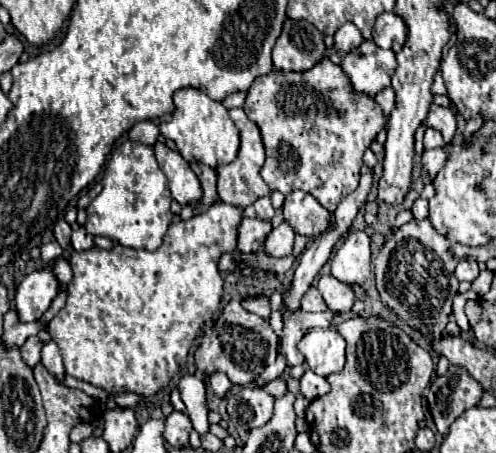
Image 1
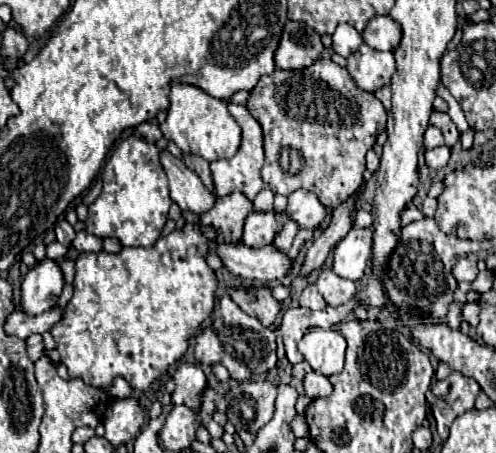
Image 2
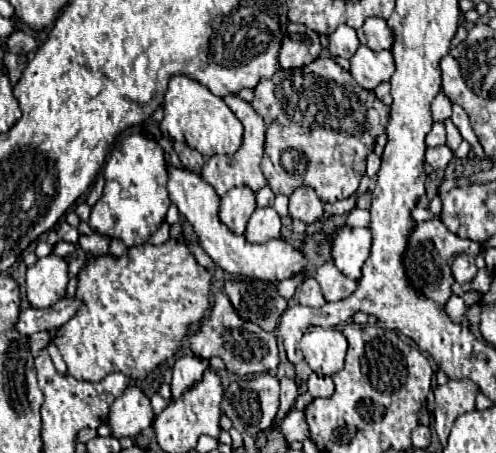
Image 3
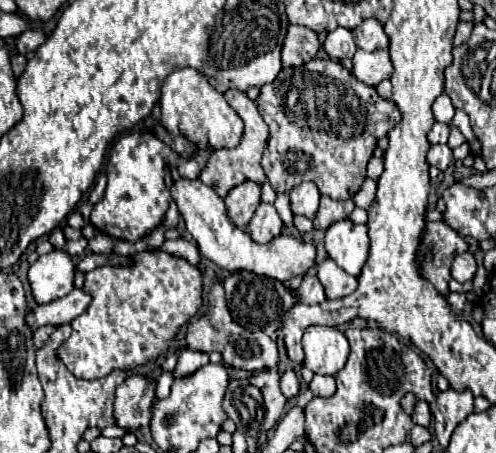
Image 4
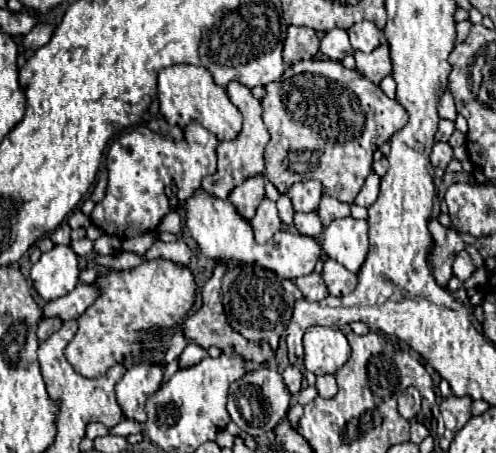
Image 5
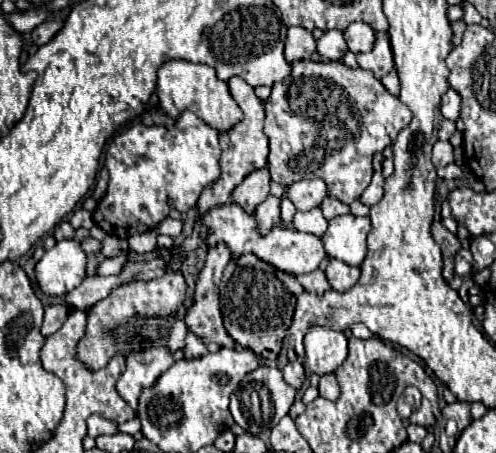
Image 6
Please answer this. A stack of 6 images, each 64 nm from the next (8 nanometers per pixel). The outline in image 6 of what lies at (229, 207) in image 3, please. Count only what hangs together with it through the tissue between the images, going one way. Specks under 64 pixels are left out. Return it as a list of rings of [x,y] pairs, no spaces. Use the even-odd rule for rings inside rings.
[[[260,168],[252,174],[248,174],[242,184],[238,184],[232,192],[232,200],[244,208],[248,214],[252,214],[256,210],[256,206],[260,202],[266,200],[268,196],[268,190],[270,190],[270,176],[268,176],[268,170],[266,168]]]

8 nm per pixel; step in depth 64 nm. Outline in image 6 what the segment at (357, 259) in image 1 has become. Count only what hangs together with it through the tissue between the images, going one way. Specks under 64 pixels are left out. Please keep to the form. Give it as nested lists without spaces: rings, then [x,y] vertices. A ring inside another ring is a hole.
[[[336,216],[330,220],[326,234],[322,236],[324,250],[330,258],[342,260],[350,266],[360,266],[366,256],[366,236],[370,232],[370,220],[362,216]]]

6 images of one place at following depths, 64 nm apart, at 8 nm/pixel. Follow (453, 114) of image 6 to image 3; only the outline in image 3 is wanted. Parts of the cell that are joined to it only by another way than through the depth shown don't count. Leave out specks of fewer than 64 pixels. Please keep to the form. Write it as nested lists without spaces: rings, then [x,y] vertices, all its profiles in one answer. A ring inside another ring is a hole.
[[[440,92],[440,94],[434,98],[434,102],[432,102],[432,116],[434,116],[436,122],[442,122],[442,120],[450,118],[450,114],[452,114],[450,100],[446,98],[444,92]]]

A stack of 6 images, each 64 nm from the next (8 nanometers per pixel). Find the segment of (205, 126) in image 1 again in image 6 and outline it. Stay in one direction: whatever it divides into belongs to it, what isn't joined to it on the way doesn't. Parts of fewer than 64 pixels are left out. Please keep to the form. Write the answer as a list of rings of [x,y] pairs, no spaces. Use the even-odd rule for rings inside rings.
[[[170,60],[170,62],[166,62],[158,70],[156,94],[160,98],[162,110],[170,118],[176,120],[184,110],[190,110],[200,120],[204,120],[208,126],[218,130],[220,134],[228,132],[230,128],[234,128],[242,120],[240,106],[232,100],[232,96],[228,92],[228,84],[218,80],[214,68],[210,68],[206,64],[192,64],[192,62],[186,62],[186,60]]]

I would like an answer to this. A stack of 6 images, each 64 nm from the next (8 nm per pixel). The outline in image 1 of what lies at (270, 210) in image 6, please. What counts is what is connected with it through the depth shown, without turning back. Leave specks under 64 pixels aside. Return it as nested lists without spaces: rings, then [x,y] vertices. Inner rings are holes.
[[[242,218],[238,226],[238,250],[242,252],[260,252],[264,238],[272,230],[270,222],[258,218]]]

